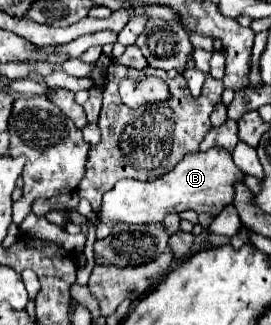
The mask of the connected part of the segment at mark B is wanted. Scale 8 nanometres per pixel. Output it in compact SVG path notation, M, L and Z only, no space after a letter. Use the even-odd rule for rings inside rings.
M211 148L207 152L187 154L171 172L161 176L155 182L139 182L139 180L119 180L109 192L103 194L103 204L95 218L89 218L89 224L99 226L105 222L119 224L155 224L161 222L167 214L195 210L195 212L211 212L213 216L233 198L233 184L243 180L243 172L233 164L231 154L223 148Z

